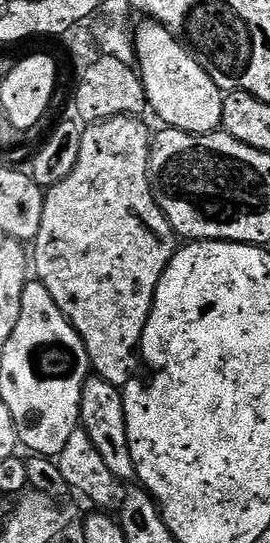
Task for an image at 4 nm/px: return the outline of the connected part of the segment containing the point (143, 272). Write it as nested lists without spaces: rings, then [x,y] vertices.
[[[141,117],[113,118],[112,120],[87,125],[82,130],[80,156],[76,156],[76,168],[72,168],[72,172],[68,172],[68,176],[64,180],[60,180],[60,184],[51,186],[45,191],[44,220],[40,220],[40,232],[34,237],[32,243],[32,270],[37,281],[42,282],[44,288],[48,288],[52,300],[56,300],[56,308],[60,308],[60,312],[64,312],[64,316],[70,321],[72,328],[76,328],[80,340],[84,340],[84,348],[88,348],[93,373],[99,378],[108,380],[108,384],[119,388],[124,388],[137,375],[134,373],[137,372],[138,366],[140,367],[138,353],[142,344],[142,333],[154,303],[154,293],[160,284],[160,276],[164,276],[164,268],[168,268],[174,251],[179,249],[180,246],[172,224],[168,224],[160,204],[156,204],[154,199],[152,184],[150,183],[152,130],[149,130],[142,121]]]

